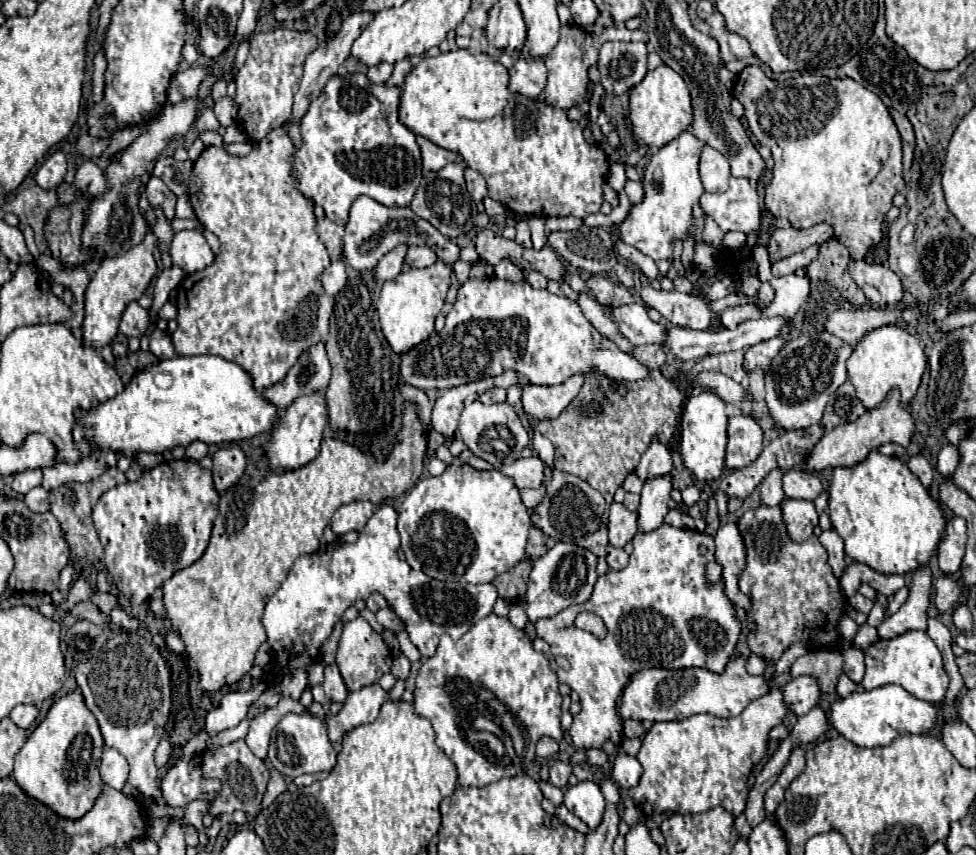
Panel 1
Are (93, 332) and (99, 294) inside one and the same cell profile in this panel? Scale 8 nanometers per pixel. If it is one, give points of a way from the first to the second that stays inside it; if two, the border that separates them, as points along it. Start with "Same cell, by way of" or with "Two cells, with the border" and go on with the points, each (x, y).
Same cell, by way of (101, 333), (96, 308)

